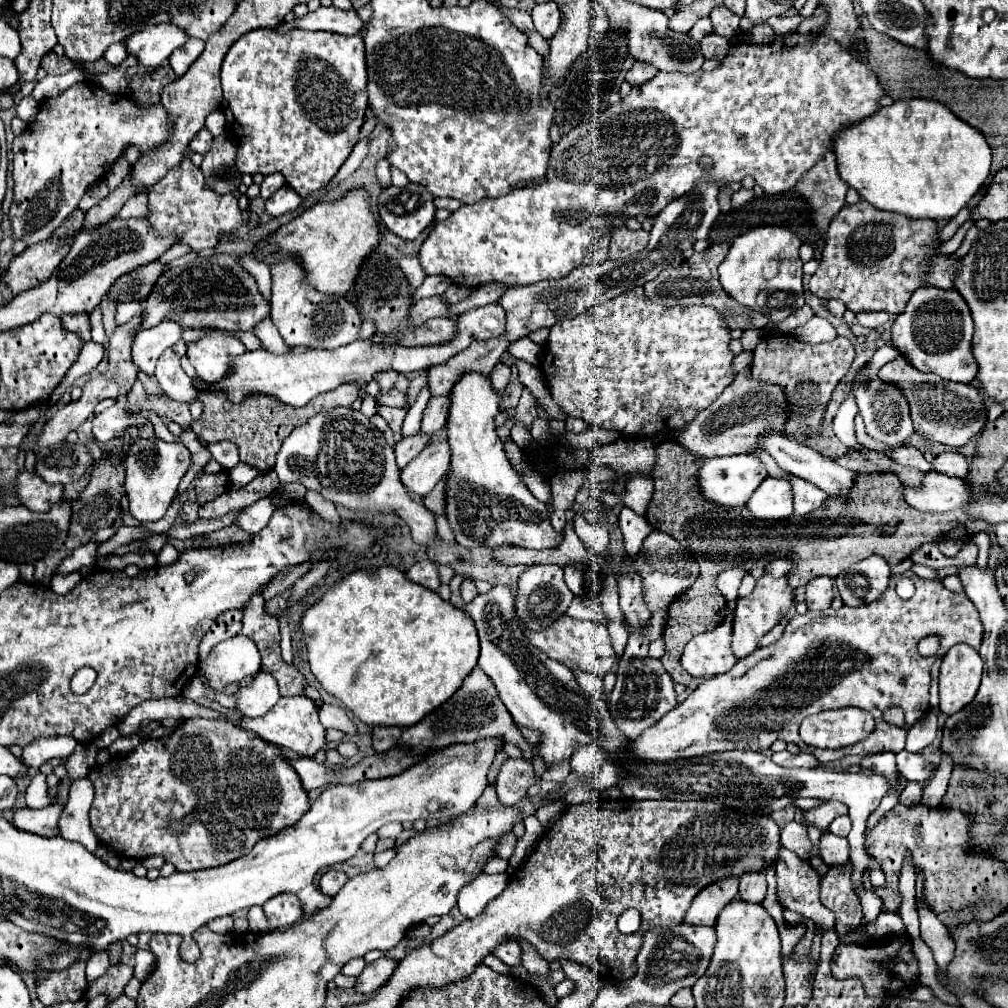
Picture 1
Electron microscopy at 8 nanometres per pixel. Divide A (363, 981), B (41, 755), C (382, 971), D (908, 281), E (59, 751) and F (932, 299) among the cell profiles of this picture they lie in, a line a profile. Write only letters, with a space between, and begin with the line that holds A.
A C
B E
D
F

